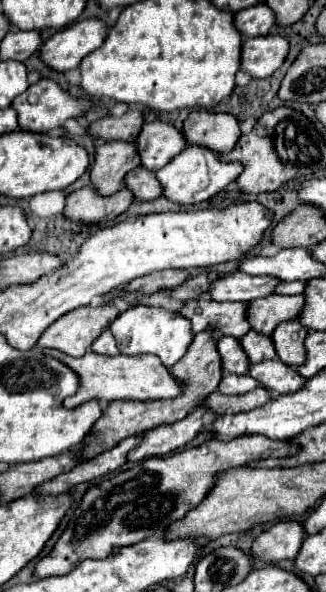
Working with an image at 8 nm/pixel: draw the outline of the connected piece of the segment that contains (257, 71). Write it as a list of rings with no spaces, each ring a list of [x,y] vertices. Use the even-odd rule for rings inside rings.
[[[263,35],[243,41],[241,69],[255,79],[265,79],[277,71],[289,53],[289,39],[283,35]]]

